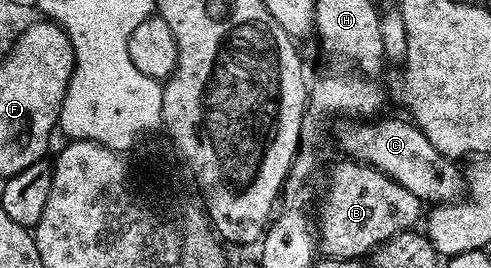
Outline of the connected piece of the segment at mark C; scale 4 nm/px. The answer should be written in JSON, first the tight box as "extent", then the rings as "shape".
{"extent":[337,117,467,203],"shape":[[[397,117],[381,120],[345,119],[338,124],[341,126],[337,129],[337,145],[346,158],[386,173],[423,203],[452,203],[466,196],[467,177],[462,170],[461,173],[457,170],[458,162],[435,151],[431,139],[427,139],[412,120],[400,121]]]}

